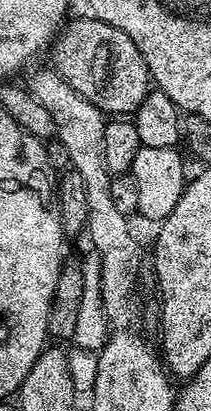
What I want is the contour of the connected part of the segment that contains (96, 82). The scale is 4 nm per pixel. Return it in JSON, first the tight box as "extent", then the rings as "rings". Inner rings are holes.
{"extent":[49,17,151,117],"rings":[[[92,17],[84,18],[70,18],[61,34],[53,40],[53,46],[49,51],[49,57],[53,59],[52,68],[57,70],[60,76],[80,96],[83,96],[87,101],[91,101],[93,105],[99,108],[102,114],[113,117],[132,116],[143,105],[143,101],[149,96],[151,90],[151,80],[147,65],[143,61],[139,49],[135,49],[135,41],[131,41],[131,37],[127,37],[127,33],[123,33],[98,19]]]}

